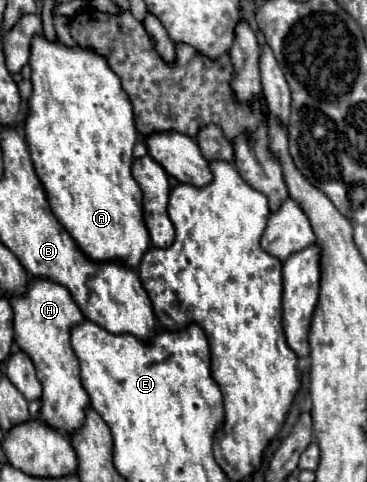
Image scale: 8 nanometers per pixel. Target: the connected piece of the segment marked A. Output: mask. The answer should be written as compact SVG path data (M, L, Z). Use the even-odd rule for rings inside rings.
M43 34L33 36L31 40L31 58L29 58L29 66L31 66L31 84L33 84L33 92L31 98L27 100L29 106L29 114L25 118L25 140L29 144L29 154L35 166L35 172L39 176L39 180L43 182L47 196L49 196L49 204L57 216L57 220L67 228L67 232L73 236L73 240L77 242L77 246L83 250L85 256L89 256L91 260L119 260L127 266L137 266L143 258L143 254L149 248L149 234L143 222L143 204L141 204L141 190L137 186L137 182L131 176L131 164L133 164L133 146L137 142L137 130L135 130L135 122L133 122L133 108L129 102L129 96L123 92L119 76L109 68L107 58L101 56L99 52L95 52L93 48L83 48L79 44L75 46L65 46L59 40L47 40Z

